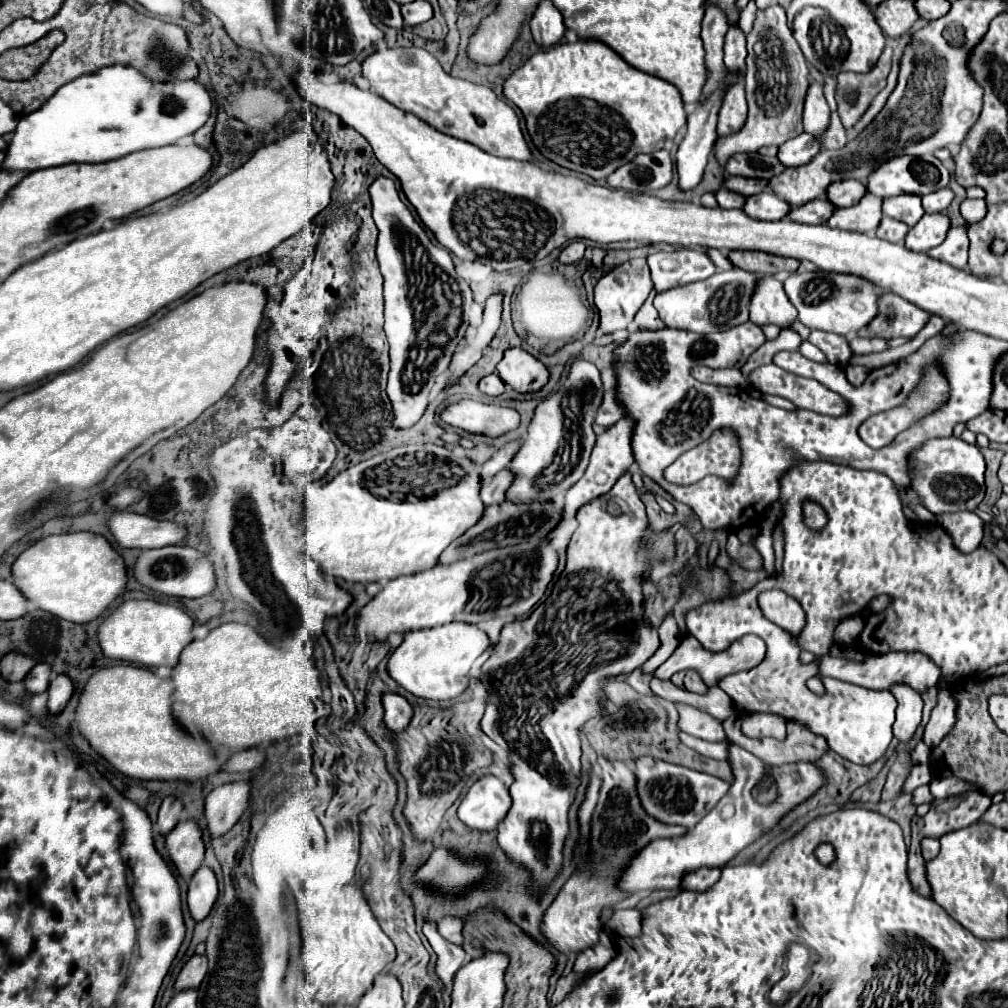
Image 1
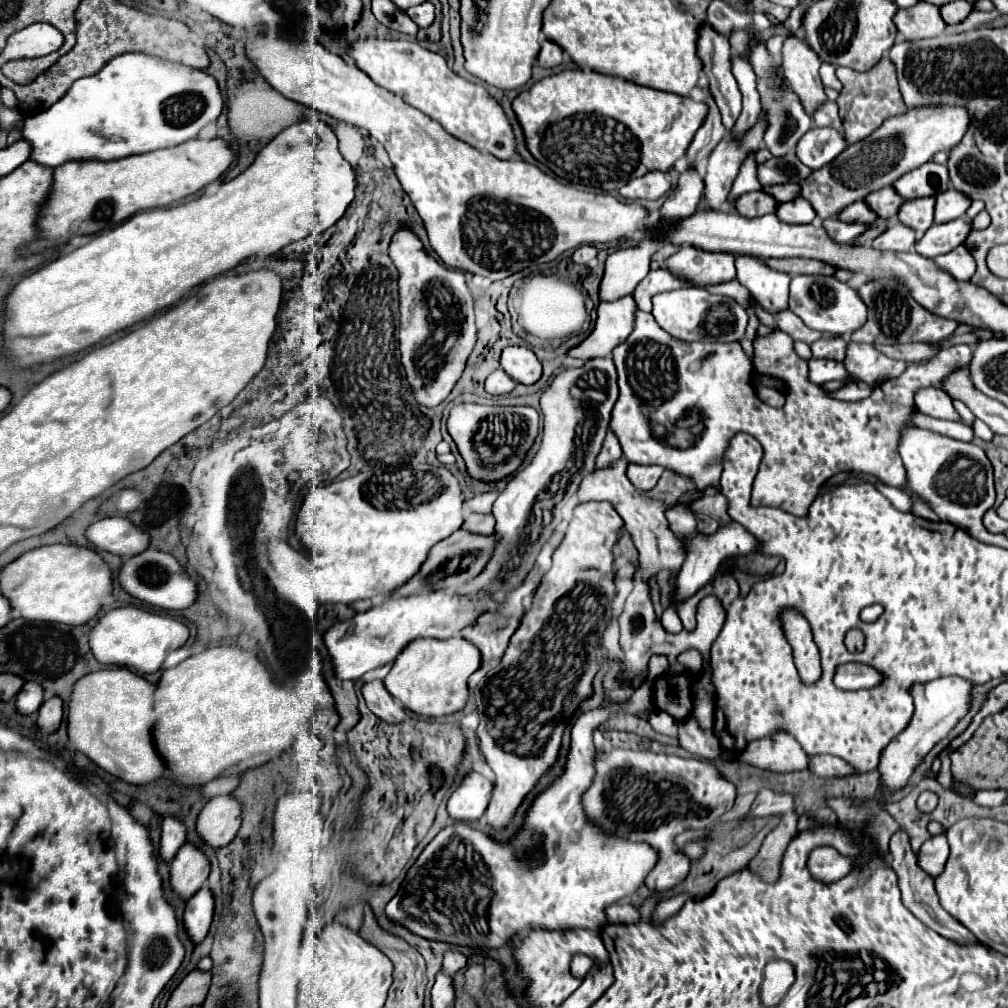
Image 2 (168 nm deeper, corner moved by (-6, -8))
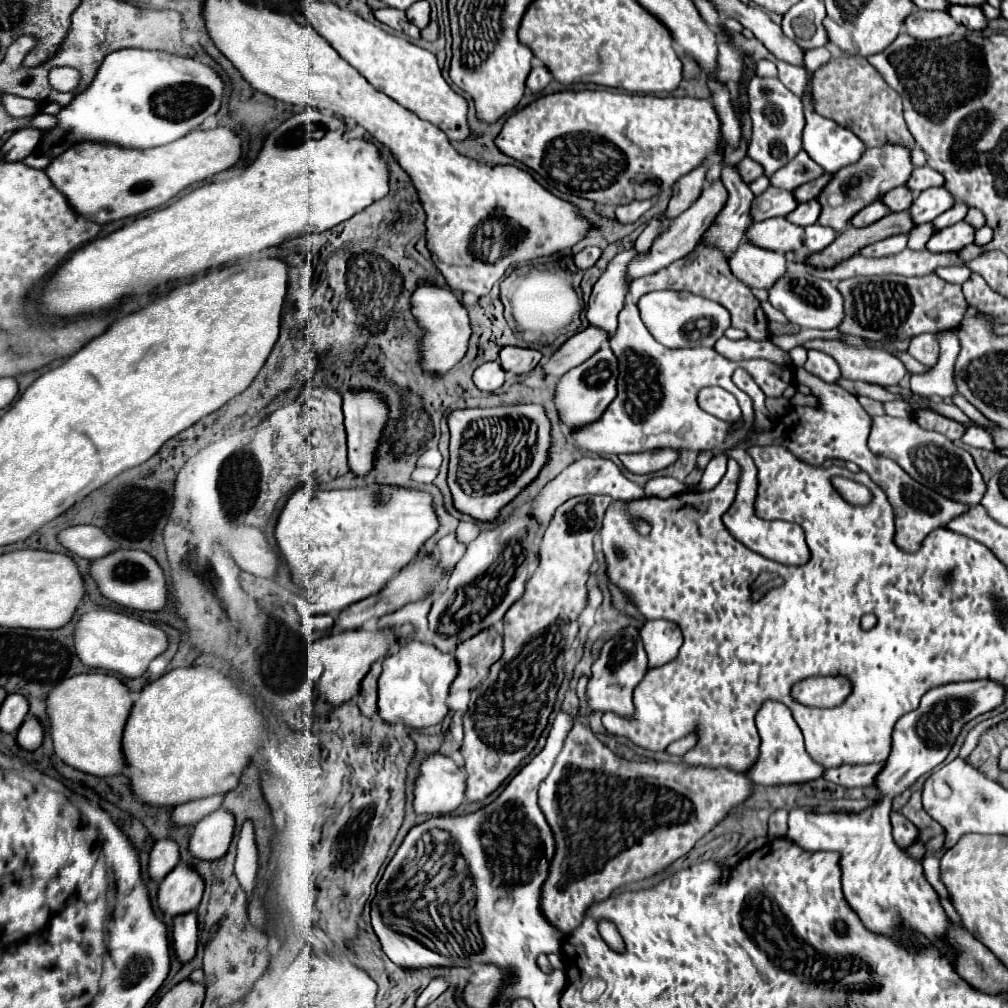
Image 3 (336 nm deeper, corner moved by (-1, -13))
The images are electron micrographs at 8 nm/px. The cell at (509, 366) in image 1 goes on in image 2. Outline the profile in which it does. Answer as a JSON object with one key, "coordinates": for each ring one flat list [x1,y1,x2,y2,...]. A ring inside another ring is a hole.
{"coordinates":[[507,347,501,355,501,367,511,379,531,385,541,377,541,363,527,347],[529,369,529,371,527,371]]}

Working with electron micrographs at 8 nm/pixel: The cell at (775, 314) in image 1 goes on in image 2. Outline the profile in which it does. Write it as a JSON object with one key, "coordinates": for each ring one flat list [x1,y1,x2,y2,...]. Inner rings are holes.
{"coordinates":[[737,255,735,267,739,283,743,283,767,311,775,315,787,307,791,275,767,267,767,263,755,255]]}

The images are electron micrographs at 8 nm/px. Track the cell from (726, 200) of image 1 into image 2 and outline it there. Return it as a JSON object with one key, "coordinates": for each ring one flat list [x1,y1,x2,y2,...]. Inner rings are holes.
{"coordinates":[[765,191,745,193,745,195,737,197,737,201,735,201,735,209,743,217,761,217,767,213,775,213,777,205,779,205,779,201]]}

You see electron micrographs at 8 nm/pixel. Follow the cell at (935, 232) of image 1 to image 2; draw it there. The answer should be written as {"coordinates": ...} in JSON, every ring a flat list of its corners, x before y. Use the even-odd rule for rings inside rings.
{"coordinates":[[963,217,949,223,931,225,927,233,915,243,915,251,927,259,933,259,963,245,969,233,971,233,971,225]]}

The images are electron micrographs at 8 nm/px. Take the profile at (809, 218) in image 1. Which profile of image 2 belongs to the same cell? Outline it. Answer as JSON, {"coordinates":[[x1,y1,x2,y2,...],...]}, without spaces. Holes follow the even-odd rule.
{"coordinates":[[857,201,851,207,845,207,837,219,845,221,845,223,873,223,877,219,877,215,865,201]]}

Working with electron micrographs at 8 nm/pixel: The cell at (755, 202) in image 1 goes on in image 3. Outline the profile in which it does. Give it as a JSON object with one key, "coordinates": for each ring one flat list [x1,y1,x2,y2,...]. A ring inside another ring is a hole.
{"coordinates":[[810,200,810,202,798,204,798,208,794,212,790,212,790,216,786,216,786,220,806,228,806,226,810,226,810,224,814,224,818,220,818,214,820,214,818,200]]}

